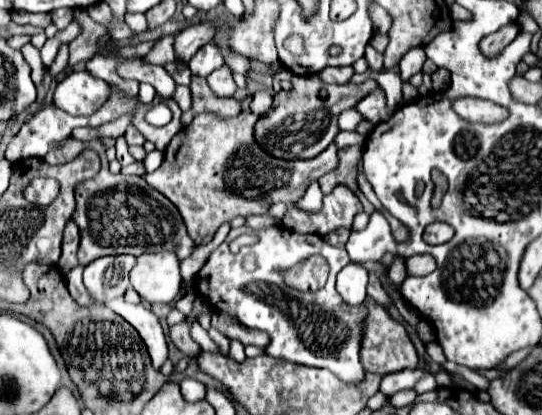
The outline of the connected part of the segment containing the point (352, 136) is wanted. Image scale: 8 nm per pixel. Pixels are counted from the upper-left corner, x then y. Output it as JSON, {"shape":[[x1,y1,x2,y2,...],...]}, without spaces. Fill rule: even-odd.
{"shape":[[341,131,341,133,335,137,335,143,337,143,339,149,349,147,349,145,361,144,364,140,365,136,362,136,355,131]]}

